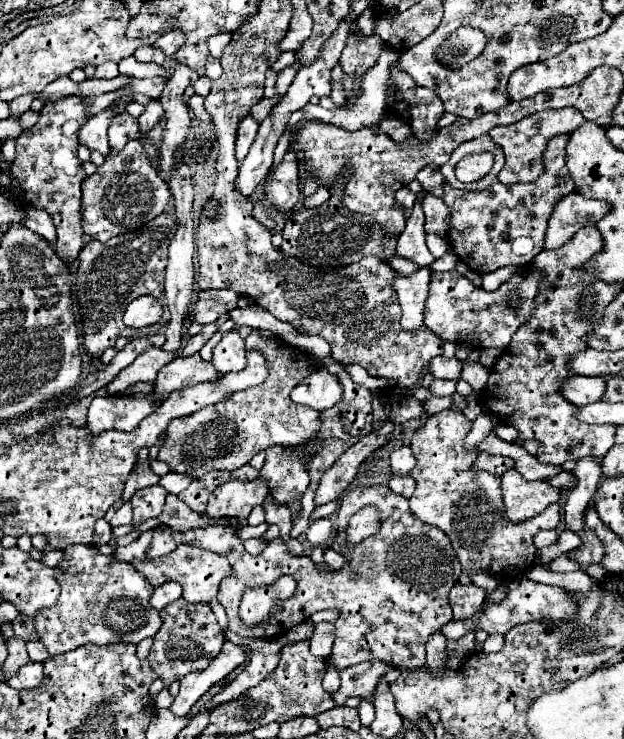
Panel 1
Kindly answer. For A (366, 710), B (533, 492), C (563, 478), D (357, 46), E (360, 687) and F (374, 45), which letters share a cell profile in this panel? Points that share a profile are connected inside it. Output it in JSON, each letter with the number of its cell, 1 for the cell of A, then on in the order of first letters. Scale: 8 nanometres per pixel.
{"A":1,"B":2,"C":3,"D":4,"E":5,"F":4}

